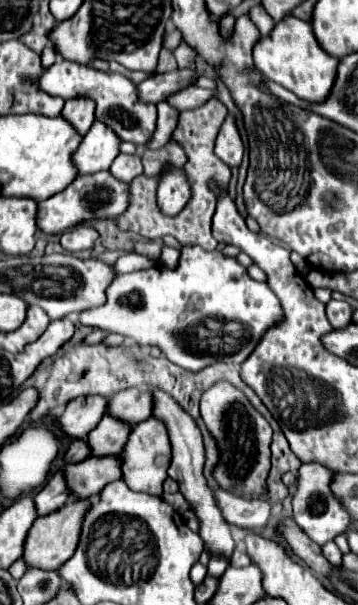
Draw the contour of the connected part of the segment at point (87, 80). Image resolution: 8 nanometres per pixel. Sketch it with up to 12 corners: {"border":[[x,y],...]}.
{"border":[[56,61],[40,87],[62,99],[92,97],[122,141],[146,145],[156,105],[136,85],[72,61]]}

